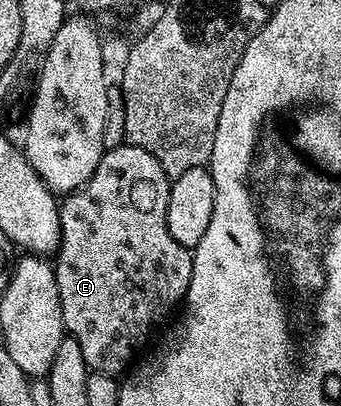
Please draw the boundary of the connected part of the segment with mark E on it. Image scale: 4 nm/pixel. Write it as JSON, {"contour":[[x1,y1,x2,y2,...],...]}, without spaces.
{"contour":[[131,145,109,147,105,150,102,161,98,161,98,169,86,181,86,185,70,195,63,196,60,203,60,250,54,256,56,280,58,281,58,297,62,301,62,321,64,330,74,341,78,341,78,349,82,349,82,357,89,371,119,376,120,370,136,355,136,350,152,335,152,330,171,313,175,307,181,306,187,296,190,277,192,276,192,251,178,245,174,237,170,237,170,229,166,225,166,209,170,197,170,176,158,165,158,157,154,153,146,153,146,149]]}

